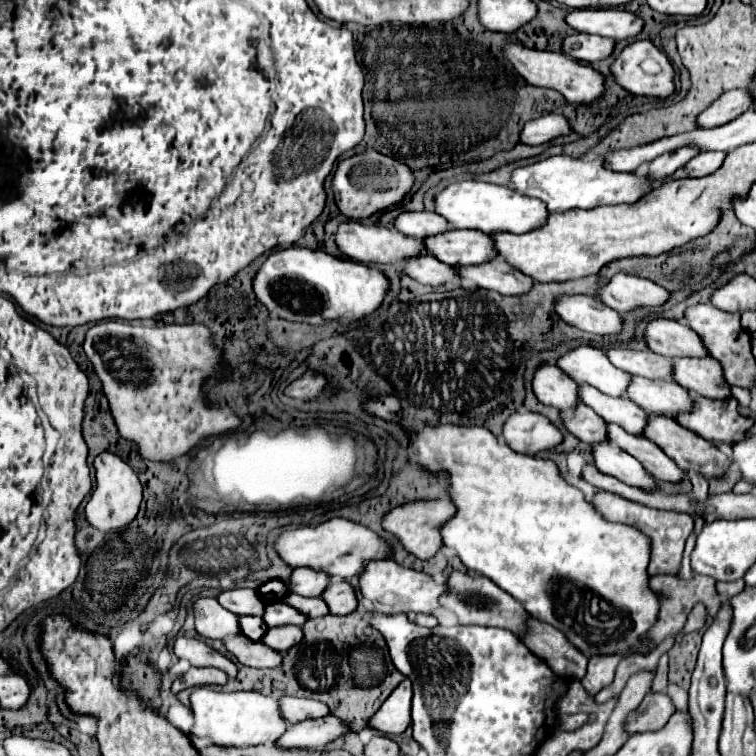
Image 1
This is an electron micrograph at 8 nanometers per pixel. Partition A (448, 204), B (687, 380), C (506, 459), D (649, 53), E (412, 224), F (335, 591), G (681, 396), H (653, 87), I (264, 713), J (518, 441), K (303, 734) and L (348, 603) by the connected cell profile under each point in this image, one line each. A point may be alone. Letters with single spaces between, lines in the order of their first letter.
A
B
C
D H
E
F L
G
I
J
K

